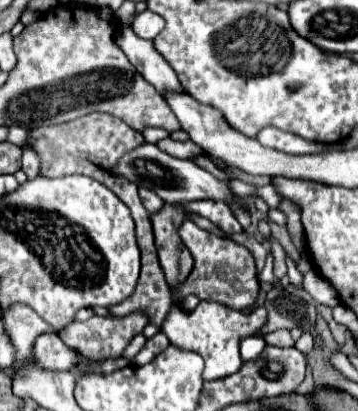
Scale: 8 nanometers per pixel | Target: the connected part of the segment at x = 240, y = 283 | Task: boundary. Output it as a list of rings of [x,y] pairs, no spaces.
[[[186,219],[182,223],[180,237],[182,237],[182,243],[190,249],[190,253],[194,257],[194,269],[192,269],[190,277],[178,287],[178,293],[176,293],[180,299],[194,293],[200,299],[218,301],[218,303],[222,303],[230,309],[238,309],[238,311],[252,307],[256,303],[258,289],[260,289],[258,277],[256,277],[256,265],[254,265],[252,253],[244,245],[238,245],[232,239],[222,239],[222,237],[210,235],[208,231],[194,225],[190,219]]]

